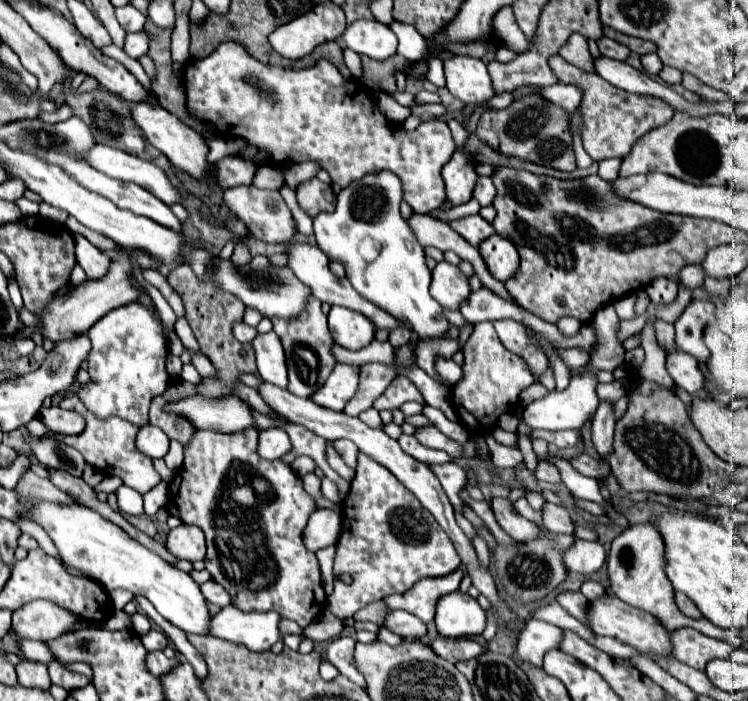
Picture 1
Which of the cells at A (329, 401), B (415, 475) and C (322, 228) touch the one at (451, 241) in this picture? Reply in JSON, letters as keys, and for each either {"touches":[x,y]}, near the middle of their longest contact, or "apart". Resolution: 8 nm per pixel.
{"A":"apart","B":"apart","C":{"touches":[413,234]}}

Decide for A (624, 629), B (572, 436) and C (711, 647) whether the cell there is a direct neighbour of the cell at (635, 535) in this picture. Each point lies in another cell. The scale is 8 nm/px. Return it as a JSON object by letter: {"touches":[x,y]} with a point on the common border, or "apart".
{"A":{"touches":[641,609]},"B":"apart","C":{"touches":[700,632]}}

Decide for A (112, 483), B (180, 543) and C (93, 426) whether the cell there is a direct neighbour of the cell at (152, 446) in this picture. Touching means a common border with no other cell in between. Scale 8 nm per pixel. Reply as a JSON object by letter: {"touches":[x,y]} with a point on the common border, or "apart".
{"A":"apart","B":"apart","C":{"touches":[137,446]}}

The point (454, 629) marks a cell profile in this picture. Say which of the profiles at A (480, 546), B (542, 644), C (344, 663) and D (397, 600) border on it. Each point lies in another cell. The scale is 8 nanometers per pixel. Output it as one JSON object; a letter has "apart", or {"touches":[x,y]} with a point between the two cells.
{"A":"apart","B":"apart","C":"apart","D":{"touches":[437,601]}}

